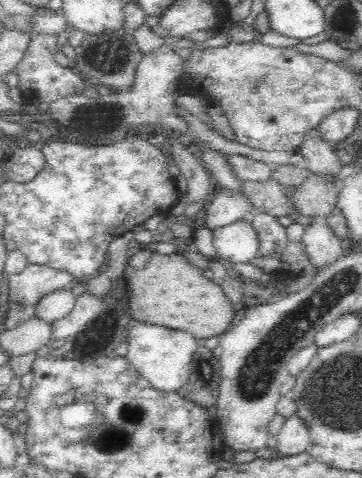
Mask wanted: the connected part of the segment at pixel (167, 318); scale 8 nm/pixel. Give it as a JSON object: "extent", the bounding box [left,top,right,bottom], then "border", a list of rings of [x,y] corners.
{"extent":[125,247,237,339],"border":[[[141,247],[125,270],[130,280],[130,313],[137,321],[154,322],[195,339],[206,339],[222,337],[236,320],[237,305],[220,284],[203,276],[202,270],[188,263],[181,254],[161,255]]]}

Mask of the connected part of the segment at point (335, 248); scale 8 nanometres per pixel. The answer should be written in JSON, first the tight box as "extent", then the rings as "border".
{"extent":[300,217,344,267],"border":[[[312,217],[300,239],[308,246],[312,260],[324,267],[340,258],[337,253],[341,250],[344,238],[338,237],[326,218]]]}

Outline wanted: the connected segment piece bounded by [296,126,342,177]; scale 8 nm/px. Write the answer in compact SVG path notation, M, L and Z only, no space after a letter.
M316 126L304 132L301 145L296 150L309 162L309 171L326 171L338 177L342 165L334 160L332 146L334 144L326 139L326 133Z

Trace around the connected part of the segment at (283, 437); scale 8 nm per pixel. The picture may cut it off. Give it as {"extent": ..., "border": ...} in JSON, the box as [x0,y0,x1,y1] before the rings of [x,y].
{"extent":[273,413,310,456],"border":[[[298,413],[285,417],[282,427],[273,438],[279,456],[304,452],[310,444],[310,431]]]}

